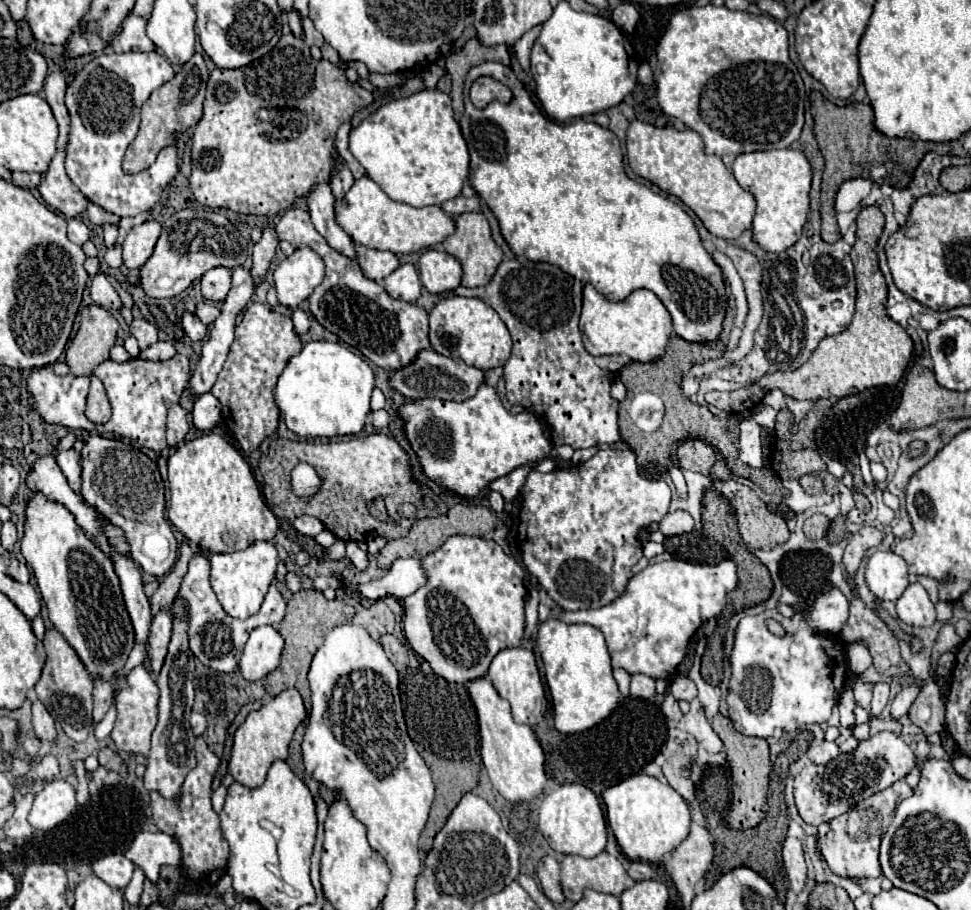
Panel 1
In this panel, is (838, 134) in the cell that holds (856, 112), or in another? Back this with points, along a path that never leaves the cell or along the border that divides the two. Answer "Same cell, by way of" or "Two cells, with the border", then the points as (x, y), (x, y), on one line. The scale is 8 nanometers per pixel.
Same cell, by way of (846, 123)

